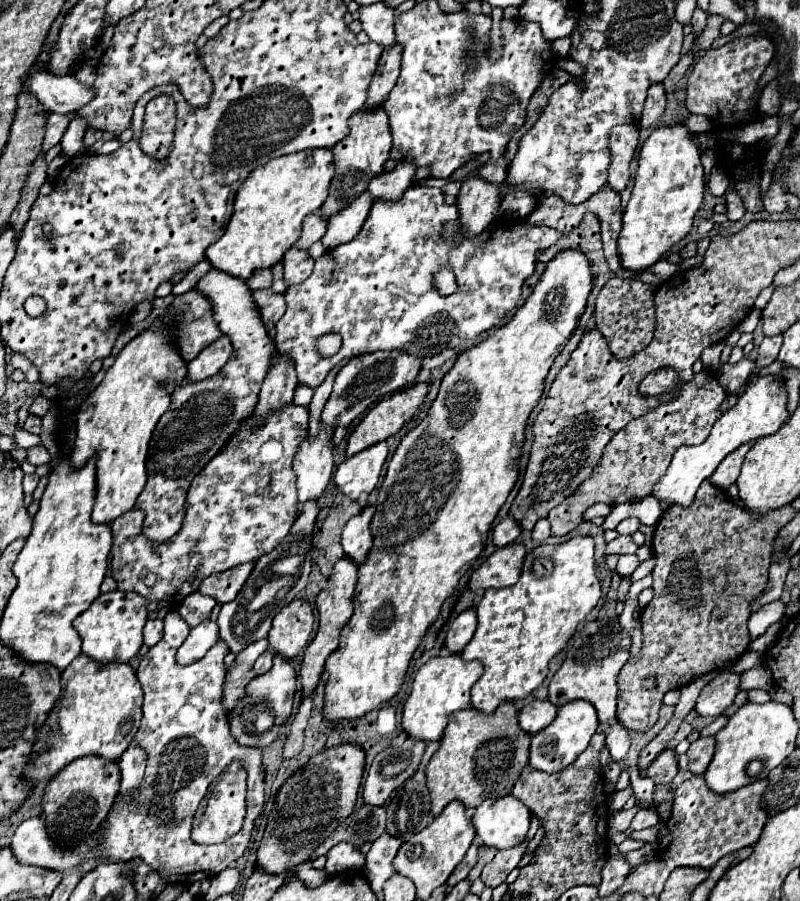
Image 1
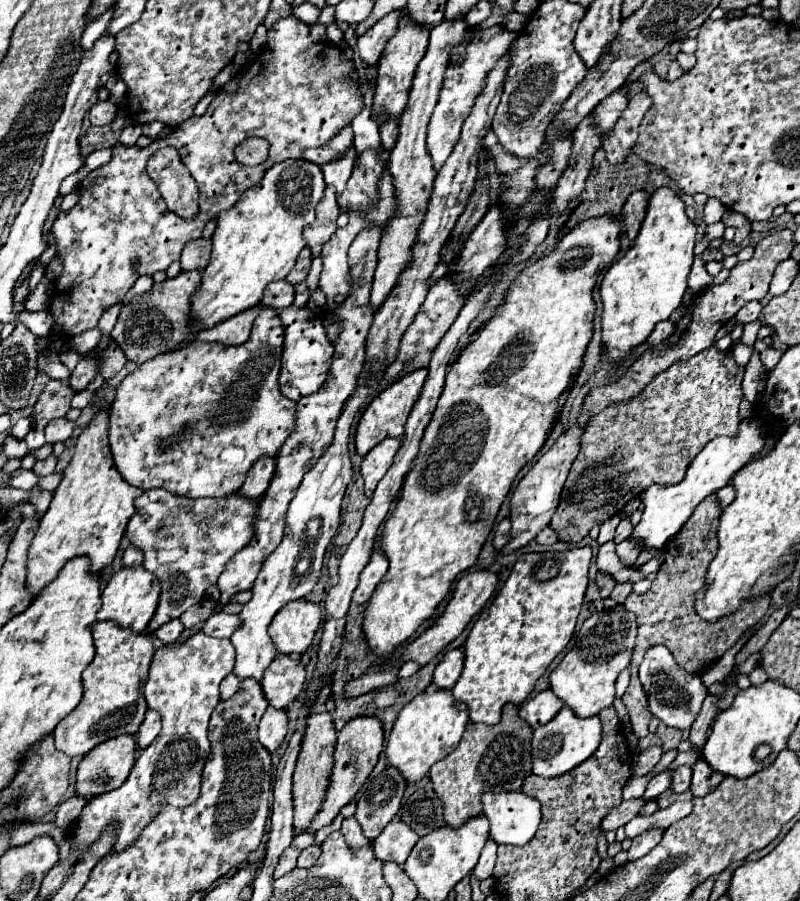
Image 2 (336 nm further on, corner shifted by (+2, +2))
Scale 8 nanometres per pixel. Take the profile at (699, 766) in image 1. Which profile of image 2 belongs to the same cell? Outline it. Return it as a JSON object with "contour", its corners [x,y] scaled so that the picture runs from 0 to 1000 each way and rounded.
{"contour":[[[874,842],[866,849],[866,867],[864,867],[864,880],[869,885],[879,885],[886,882],[901,867],[906,865],[906,860],[899,860],[896,856],[891,856],[879,842]]]}

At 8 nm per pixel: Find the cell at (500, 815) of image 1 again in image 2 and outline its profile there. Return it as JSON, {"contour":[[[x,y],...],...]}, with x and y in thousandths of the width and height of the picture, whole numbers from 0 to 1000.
{"contour":[[[654,878],[606,880],[604,902],[614,913],[614,931],[631,938],[659,938],[676,913],[676,893]]]}

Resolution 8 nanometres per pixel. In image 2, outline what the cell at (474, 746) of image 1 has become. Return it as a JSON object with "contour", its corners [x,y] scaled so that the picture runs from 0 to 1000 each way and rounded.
{"contour":[[[634,780],[621,805],[586,802],[571,831],[551,847],[539,851],[541,878],[556,896],[561,918],[576,918],[589,907],[601,905],[601,882],[606,878],[651,878],[656,862],[664,860],[664,818],[666,809],[649,796],[649,785]]]}

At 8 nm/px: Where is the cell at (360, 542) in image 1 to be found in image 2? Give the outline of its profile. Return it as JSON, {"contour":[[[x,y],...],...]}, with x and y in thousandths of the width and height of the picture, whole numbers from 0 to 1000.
{"contour":[[[466,612],[466,618],[464,618],[461,627],[454,632],[449,649],[446,649],[444,658],[441,658],[441,667],[444,669],[454,671],[454,669],[461,667],[461,663],[469,656],[469,651],[474,649],[479,638],[484,636],[484,629],[486,629],[486,623],[481,620],[481,616],[476,612]]]}

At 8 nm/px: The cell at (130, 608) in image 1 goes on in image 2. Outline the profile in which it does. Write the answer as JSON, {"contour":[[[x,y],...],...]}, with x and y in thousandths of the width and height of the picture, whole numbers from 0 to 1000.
{"contour":[[[179,627],[166,629],[166,632],[151,632],[136,643],[131,656],[126,658],[129,674],[121,680],[121,687],[124,689],[144,689],[151,696],[161,696],[171,703],[179,703],[184,698],[184,691],[189,689],[194,676],[196,676],[199,660],[201,660],[199,645]]]}

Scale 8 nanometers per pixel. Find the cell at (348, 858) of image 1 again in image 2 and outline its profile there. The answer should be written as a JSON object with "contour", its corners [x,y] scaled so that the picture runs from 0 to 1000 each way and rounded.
{"contour":[[[436,907],[436,909],[429,911],[426,925],[431,927],[434,936],[436,936],[439,940],[444,940],[444,942],[446,942],[446,940],[454,940],[454,938],[461,936],[461,933],[454,929],[454,922],[451,922],[451,918],[449,918],[449,913],[446,913],[444,907]]]}

